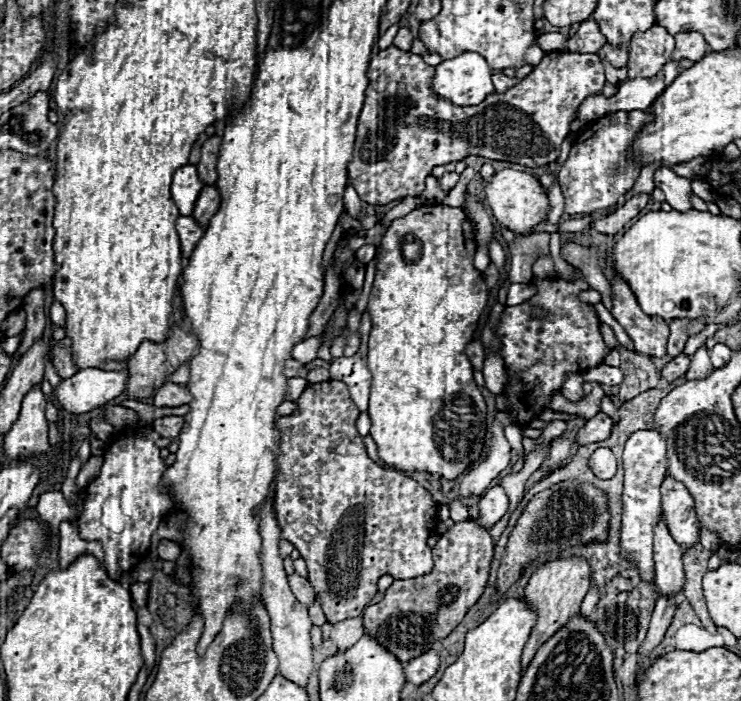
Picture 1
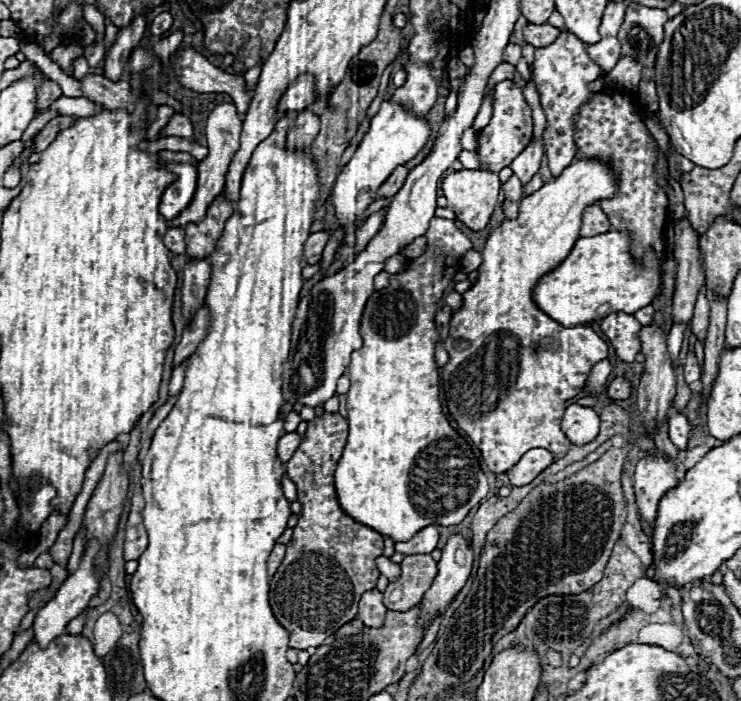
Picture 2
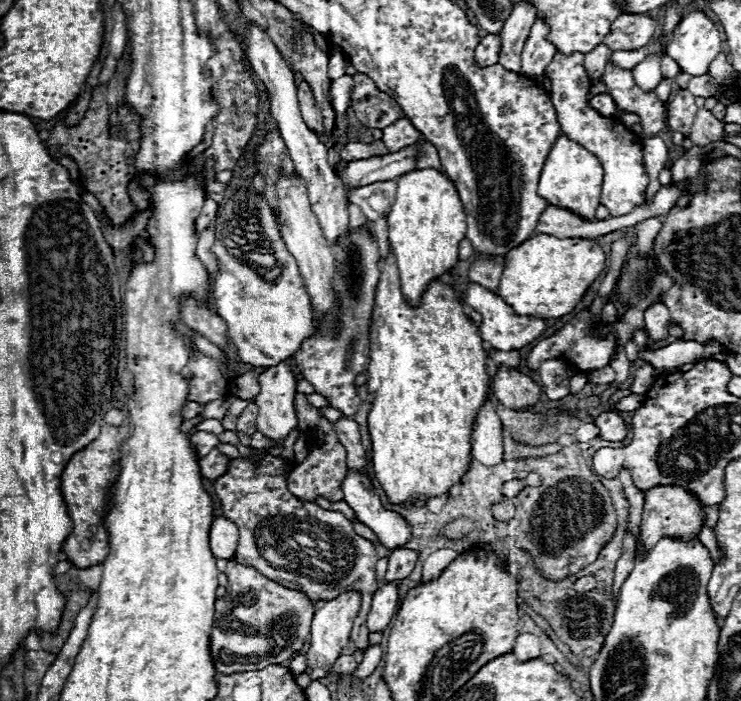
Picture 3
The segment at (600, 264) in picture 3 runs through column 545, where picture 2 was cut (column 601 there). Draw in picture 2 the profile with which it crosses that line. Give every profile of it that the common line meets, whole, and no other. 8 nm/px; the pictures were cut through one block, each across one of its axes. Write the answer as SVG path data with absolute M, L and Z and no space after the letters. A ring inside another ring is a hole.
M622 232L578 238L570 254L536 282L532 298L544 314L566 328L602 320L610 312L634 314L638 308L648 306L660 290L658 264L660 260L654 252L648 252L642 258L642 264L634 262L630 256L630 238Z

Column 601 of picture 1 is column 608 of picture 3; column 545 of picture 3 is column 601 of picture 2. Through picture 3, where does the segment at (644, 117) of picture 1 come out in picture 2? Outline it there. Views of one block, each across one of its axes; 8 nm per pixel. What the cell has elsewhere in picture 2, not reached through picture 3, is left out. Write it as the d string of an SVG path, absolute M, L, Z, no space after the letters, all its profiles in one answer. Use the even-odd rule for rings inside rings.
M560 32L560 36L546 48L536 48L534 62L532 62L532 80L540 94L540 106L546 116L546 130L544 130L544 146L548 156L548 166L552 176L556 178L566 166L572 164L576 156L574 146L574 112L590 100L592 92L586 88L588 82L596 80L602 70L586 56L586 44L580 42L572 32Z

